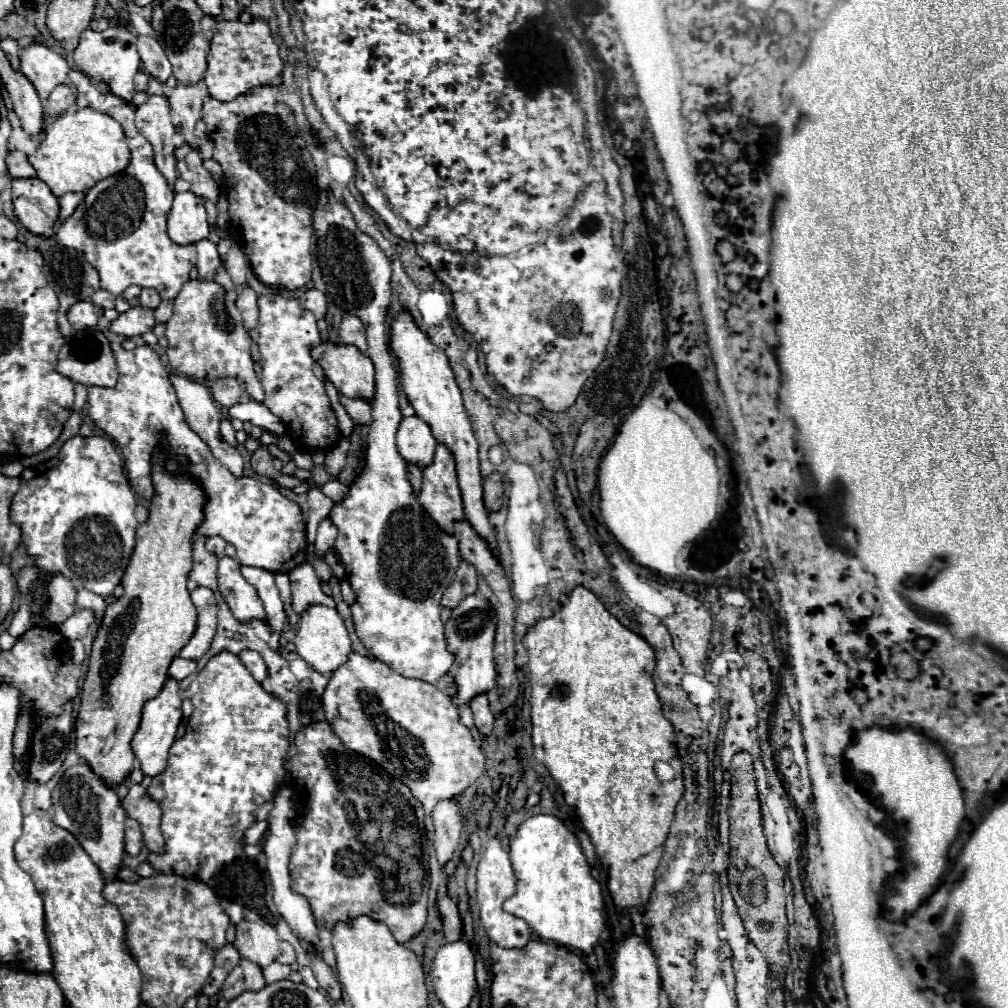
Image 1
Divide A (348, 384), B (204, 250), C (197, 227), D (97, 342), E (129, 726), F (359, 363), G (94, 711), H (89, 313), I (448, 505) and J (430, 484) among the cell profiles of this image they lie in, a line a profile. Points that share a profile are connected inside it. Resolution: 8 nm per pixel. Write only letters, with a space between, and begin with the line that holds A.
A F
B
C
D
E G
H
I J

